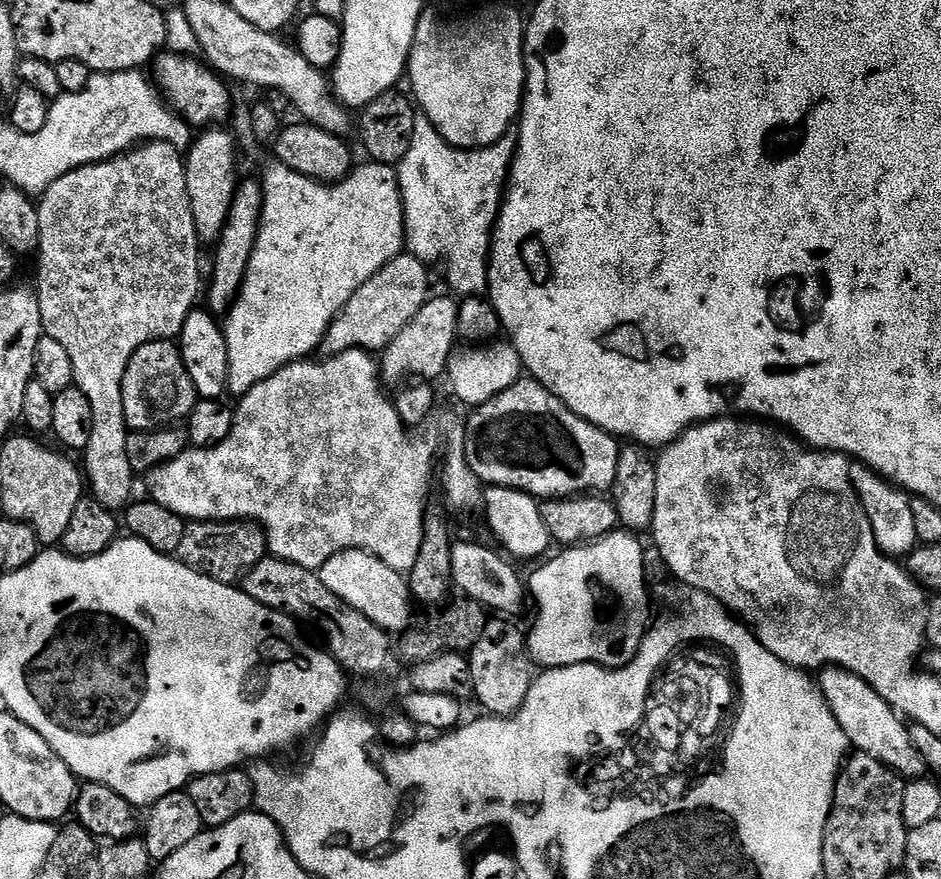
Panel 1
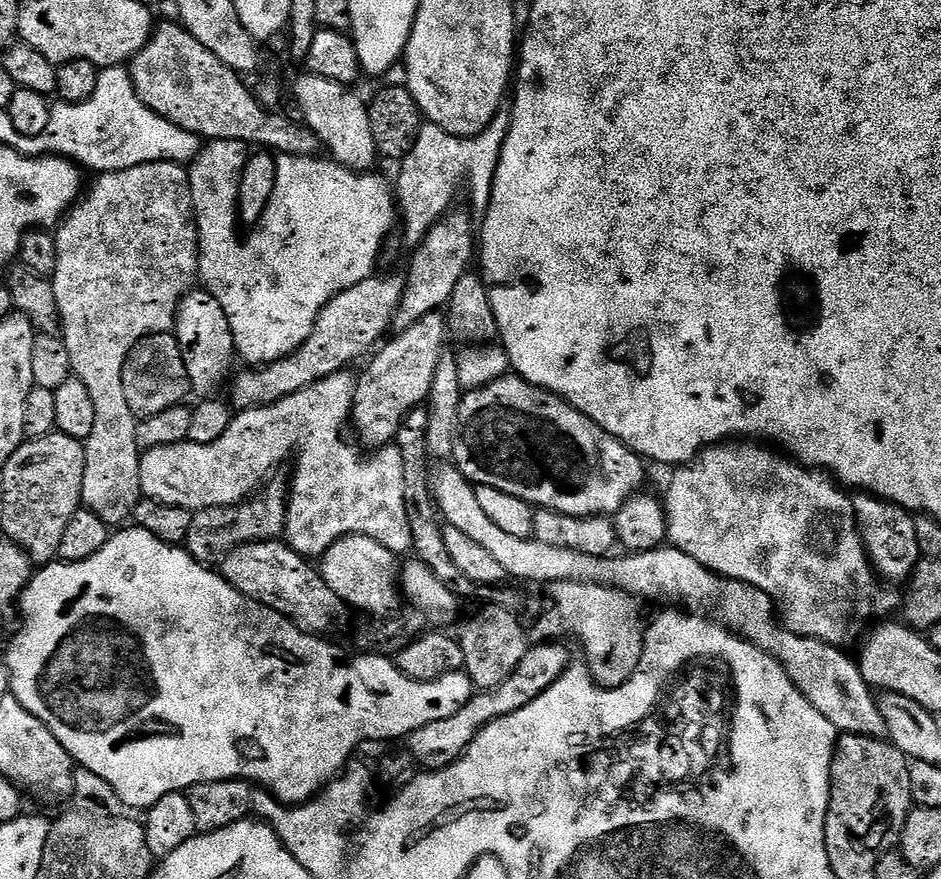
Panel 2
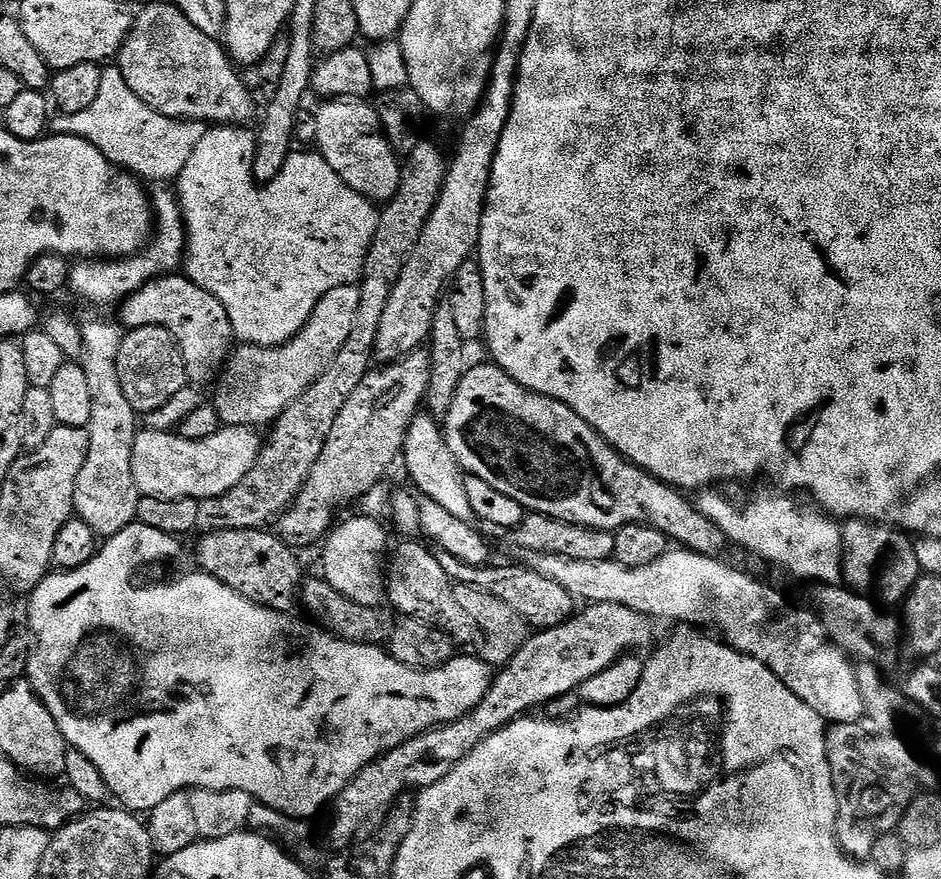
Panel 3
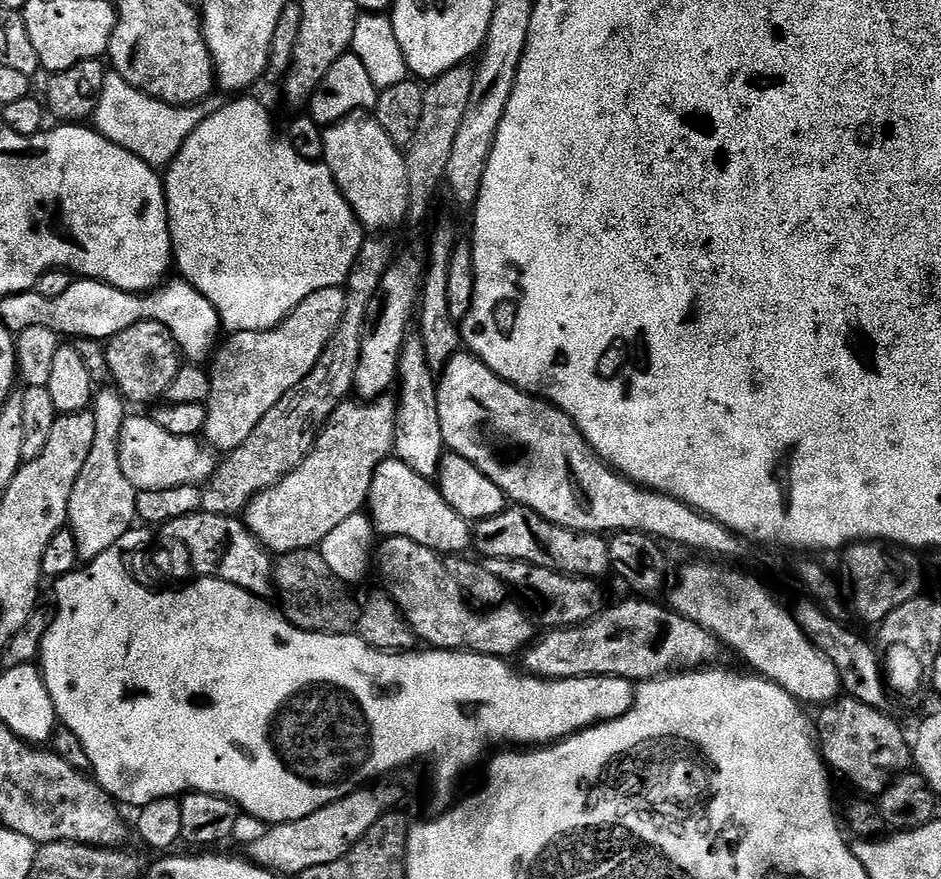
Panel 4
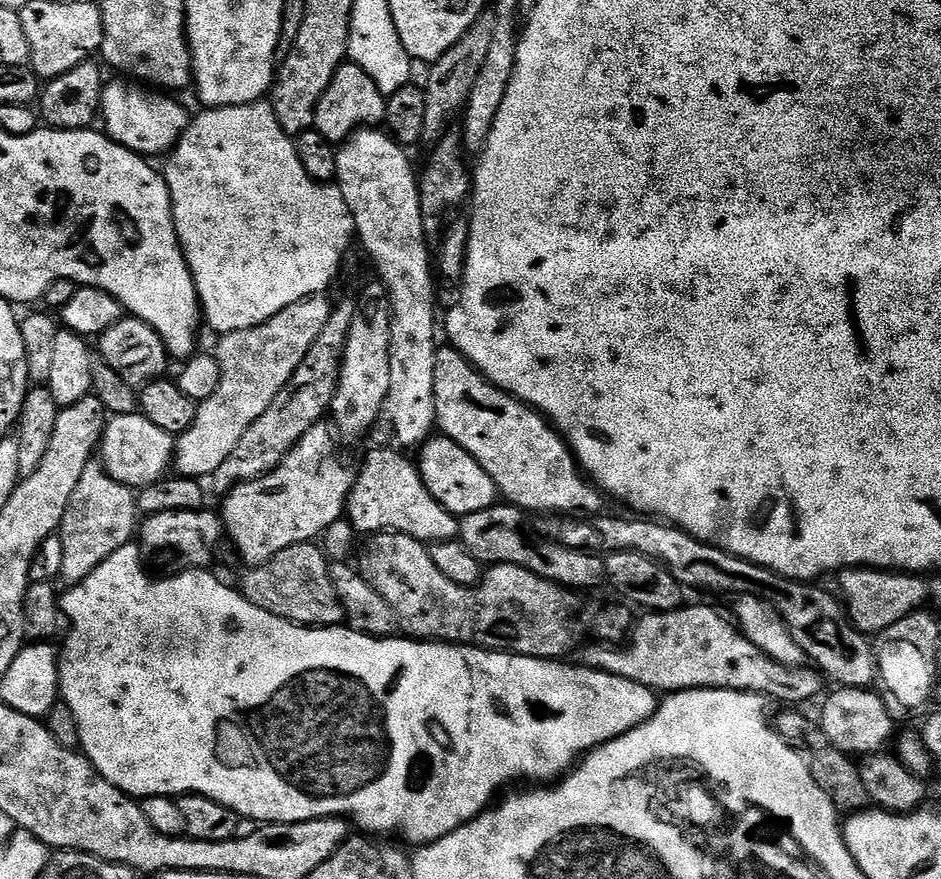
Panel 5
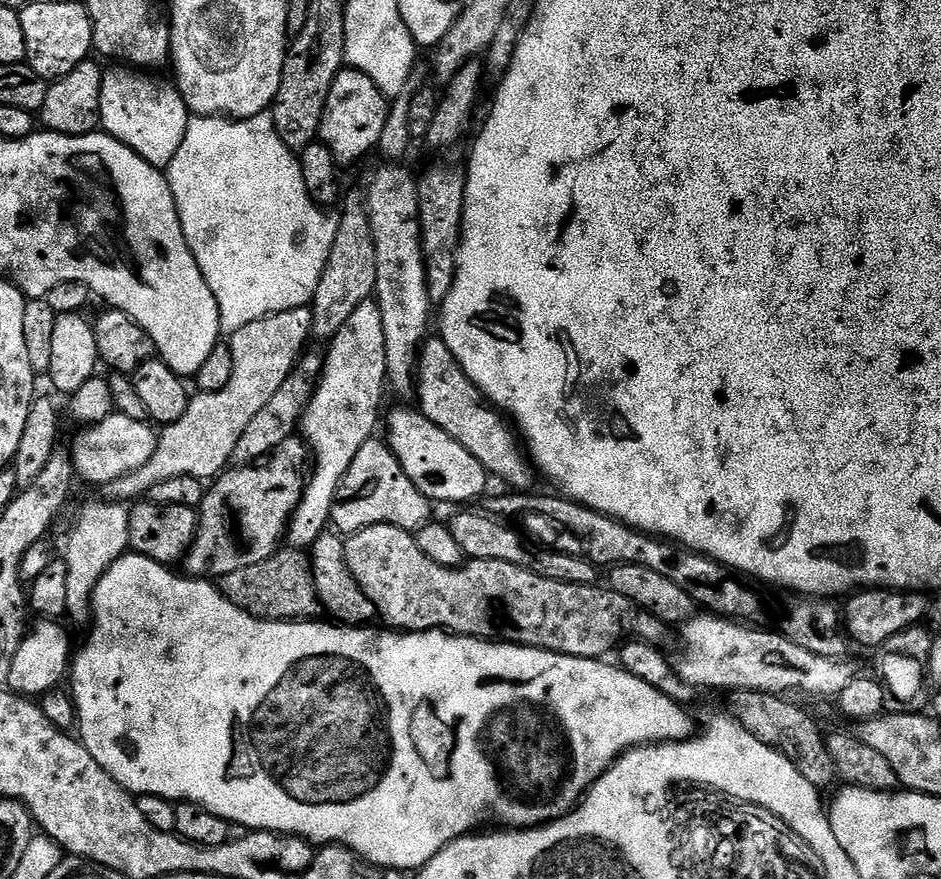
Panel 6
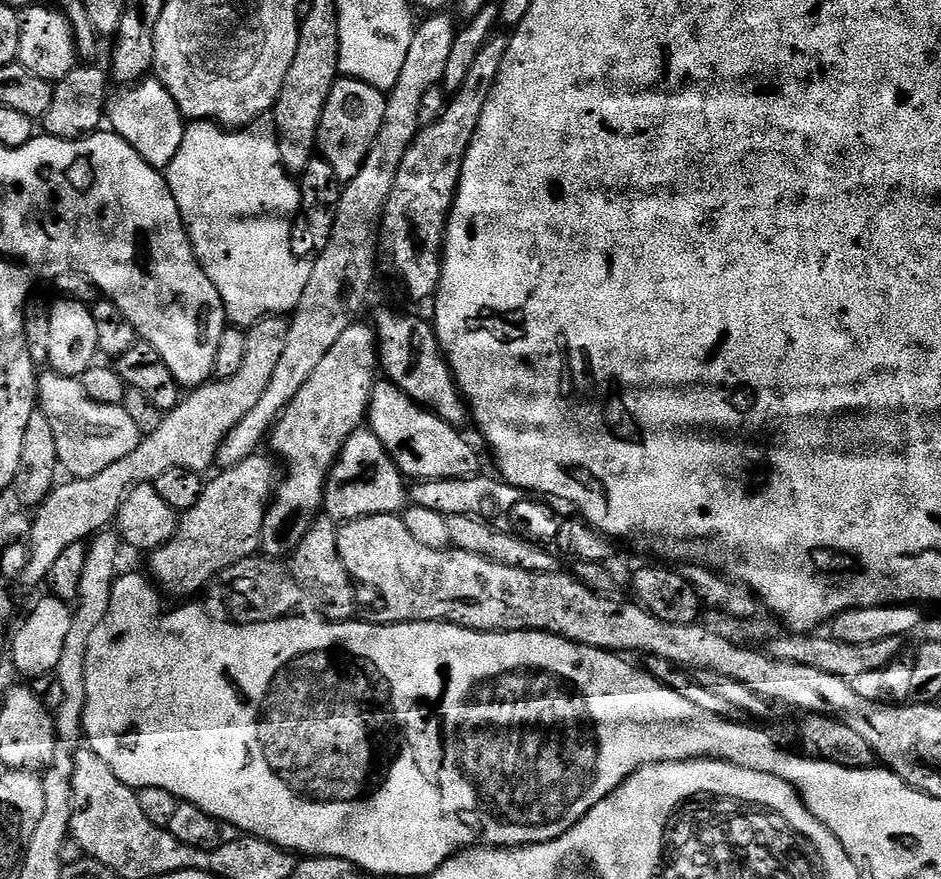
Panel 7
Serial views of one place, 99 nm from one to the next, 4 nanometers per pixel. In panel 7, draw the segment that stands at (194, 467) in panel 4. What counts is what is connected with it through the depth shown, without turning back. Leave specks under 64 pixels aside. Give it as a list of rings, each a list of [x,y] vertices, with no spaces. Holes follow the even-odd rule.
[[[51,370],[39,377],[36,394],[38,411],[47,418],[54,432],[54,446],[58,446],[60,468],[68,471],[69,477],[85,480],[94,474],[102,474],[106,466],[126,458],[130,450],[140,445],[138,426],[130,419],[130,414],[118,404],[103,404],[88,399],[79,379],[59,376]]]

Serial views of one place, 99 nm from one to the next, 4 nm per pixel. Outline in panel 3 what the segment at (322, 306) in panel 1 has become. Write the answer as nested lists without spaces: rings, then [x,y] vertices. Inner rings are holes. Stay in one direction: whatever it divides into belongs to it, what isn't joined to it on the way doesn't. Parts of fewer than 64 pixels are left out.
[[[239,124],[209,127],[202,142],[198,142],[197,148],[194,149],[194,154],[190,154],[186,166],[182,166],[182,174],[174,181],[174,191],[180,200],[180,209],[184,215],[184,230],[188,234],[188,247],[182,268],[189,279],[222,302],[222,307],[226,310],[227,317],[230,318],[232,335],[237,341],[273,348],[299,334],[302,326],[306,326],[306,322],[312,316],[314,306],[318,306],[322,294],[330,294],[330,290],[338,286],[356,284],[359,281],[364,273],[366,254],[374,242],[374,230],[378,230],[380,212],[373,201],[358,194],[358,190],[350,190],[350,186],[346,186],[346,182],[342,182],[342,178],[334,174],[330,162],[326,162],[326,158],[322,158],[316,150],[293,150],[287,153],[283,157],[284,165],[281,166],[280,173],[265,188],[259,188],[255,178],[252,177],[252,155],[258,152],[258,140],[250,129],[251,127]]]

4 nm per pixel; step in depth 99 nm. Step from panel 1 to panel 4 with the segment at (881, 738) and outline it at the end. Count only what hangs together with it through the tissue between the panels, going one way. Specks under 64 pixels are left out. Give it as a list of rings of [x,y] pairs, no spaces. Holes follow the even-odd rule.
[[[409,338],[400,352],[398,369],[398,403],[396,405],[395,459],[406,462],[410,470],[432,478],[439,473],[440,459],[446,455],[446,445],[442,438],[442,422],[438,418],[438,380],[432,367],[426,362],[426,350],[419,338]],[[712,562],[704,563],[708,564],[692,564],[682,569],[676,585],[674,580],[671,585],[672,611],[710,630],[725,649],[733,648],[752,667],[749,669],[753,673],[771,680],[801,705],[823,706],[841,695],[840,672],[834,662],[830,662],[826,654],[819,652],[814,642],[810,642],[789,609],[787,612],[754,577],[727,572],[724,569],[727,567]]]

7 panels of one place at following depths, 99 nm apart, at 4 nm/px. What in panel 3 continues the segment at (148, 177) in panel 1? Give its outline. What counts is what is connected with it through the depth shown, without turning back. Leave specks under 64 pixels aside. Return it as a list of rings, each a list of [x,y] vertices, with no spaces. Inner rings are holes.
[[[160,186],[150,196],[155,216],[154,231],[150,239],[135,256],[123,258],[84,258],[71,265],[72,273],[68,279],[68,288],[80,300],[88,304],[119,305],[128,296],[138,291],[144,284],[161,276],[175,273],[184,263],[188,247],[188,234],[184,230],[184,215],[180,209],[180,200],[175,191],[168,186]],[[92,320],[83,325],[84,355],[82,363],[86,370],[86,379],[90,386],[90,399],[94,407],[90,409],[90,422],[87,429],[90,434],[90,450],[86,454],[86,466],[82,466],[82,474],[78,474],[78,486],[74,486],[75,515],[79,516],[98,538],[107,538],[126,530],[126,526],[137,523],[140,491],[134,482],[132,455],[138,431],[138,414],[130,402],[126,402],[126,394],[122,394],[122,382],[118,382],[118,350],[122,332],[115,323],[107,324],[104,320]]]

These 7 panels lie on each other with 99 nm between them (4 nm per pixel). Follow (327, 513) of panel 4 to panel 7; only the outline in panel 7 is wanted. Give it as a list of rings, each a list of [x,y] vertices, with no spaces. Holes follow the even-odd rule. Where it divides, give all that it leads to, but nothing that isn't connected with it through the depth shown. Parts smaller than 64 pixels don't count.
[[[260,455],[247,456],[234,467],[223,469],[221,476],[209,479],[196,505],[179,517],[170,542],[151,553],[147,571],[165,597],[195,597],[192,595],[203,593],[219,572],[257,555],[266,505],[274,495],[272,464]]]

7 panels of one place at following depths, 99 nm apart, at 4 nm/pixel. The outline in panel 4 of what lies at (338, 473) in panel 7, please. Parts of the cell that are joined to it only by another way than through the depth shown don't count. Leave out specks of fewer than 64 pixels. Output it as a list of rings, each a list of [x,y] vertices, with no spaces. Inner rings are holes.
[[[395,458],[383,460],[374,470],[366,512],[372,527],[384,538],[410,538],[410,542],[418,542],[418,546],[426,546],[437,554],[464,554],[473,547],[473,525],[449,506],[429,477],[410,470],[406,462]]]

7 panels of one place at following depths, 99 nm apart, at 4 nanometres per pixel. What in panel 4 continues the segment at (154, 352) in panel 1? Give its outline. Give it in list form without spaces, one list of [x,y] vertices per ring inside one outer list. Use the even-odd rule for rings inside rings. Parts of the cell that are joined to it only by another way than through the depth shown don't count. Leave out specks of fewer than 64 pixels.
[[[139,321],[129,329],[122,330],[121,333],[107,341],[104,353],[106,362],[110,366],[111,383],[115,385],[129,405],[148,403],[151,405],[153,402],[159,401],[167,393],[170,382],[174,382],[174,374],[178,374],[178,370],[182,366],[180,348],[177,347],[170,330],[165,325],[159,324],[158,321]]]

